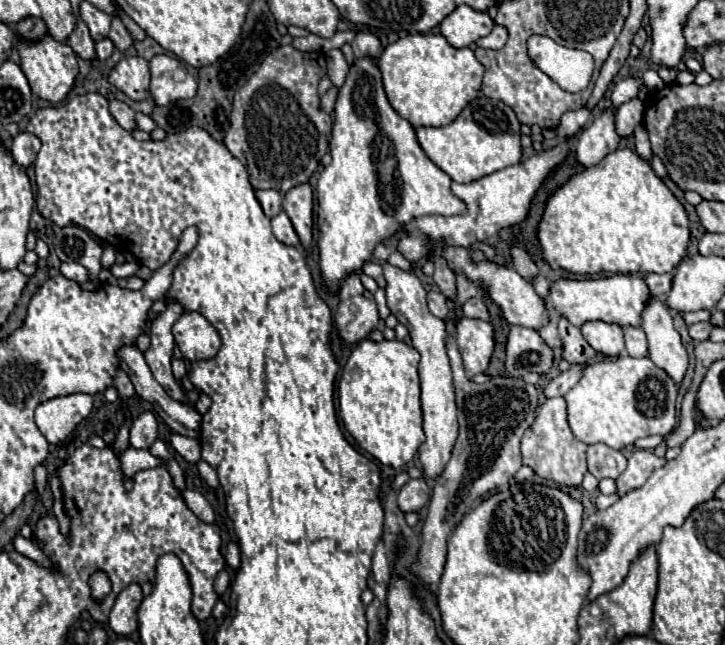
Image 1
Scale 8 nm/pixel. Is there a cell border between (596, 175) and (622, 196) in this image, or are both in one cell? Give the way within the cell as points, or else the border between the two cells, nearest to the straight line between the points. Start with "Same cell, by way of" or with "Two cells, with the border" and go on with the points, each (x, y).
Same cell, by way of (613, 180)

